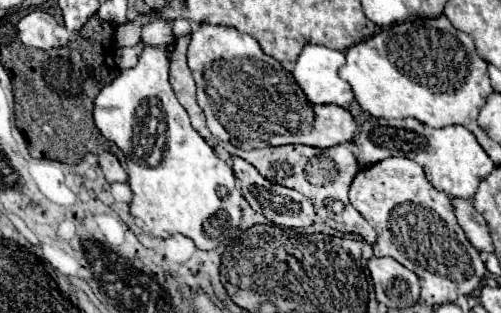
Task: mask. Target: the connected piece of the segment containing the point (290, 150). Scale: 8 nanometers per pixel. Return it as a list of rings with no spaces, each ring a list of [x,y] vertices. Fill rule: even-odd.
[[[222,144],[222,148],[228,150],[232,156],[240,156],[246,162],[250,162],[266,180],[302,192],[306,198],[312,200],[316,214],[330,228],[340,230],[340,232],[358,234],[370,244],[376,242],[376,234],[374,234],[372,226],[366,222],[366,218],[362,218],[362,214],[358,214],[358,210],[354,210],[354,206],[348,200],[350,182],[354,180],[354,174],[360,170],[350,144],[336,144],[332,148],[286,144],[286,146],[262,148],[262,150],[250,150],[250,152],[230,146],[230,144]]]

